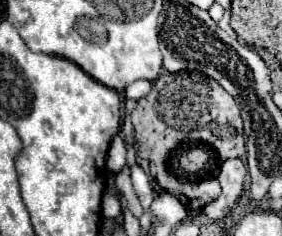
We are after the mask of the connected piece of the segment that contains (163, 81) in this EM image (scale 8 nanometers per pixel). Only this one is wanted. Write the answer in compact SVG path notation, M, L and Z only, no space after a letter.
M179 71L157 77L151 93L137 101L131 119L135 127L137 155L149 161L149 171L153 179L159 183L159 187L163 187L169 195L177 197L189 211L201 211L203 205L215 199L221 191L219 183L215 177L189 183L187 179L171 175L167 169L169 155L185 141L205 143L213 147L219 159L245 155L243 119L235 99L215 79L201 75L197 71Z

